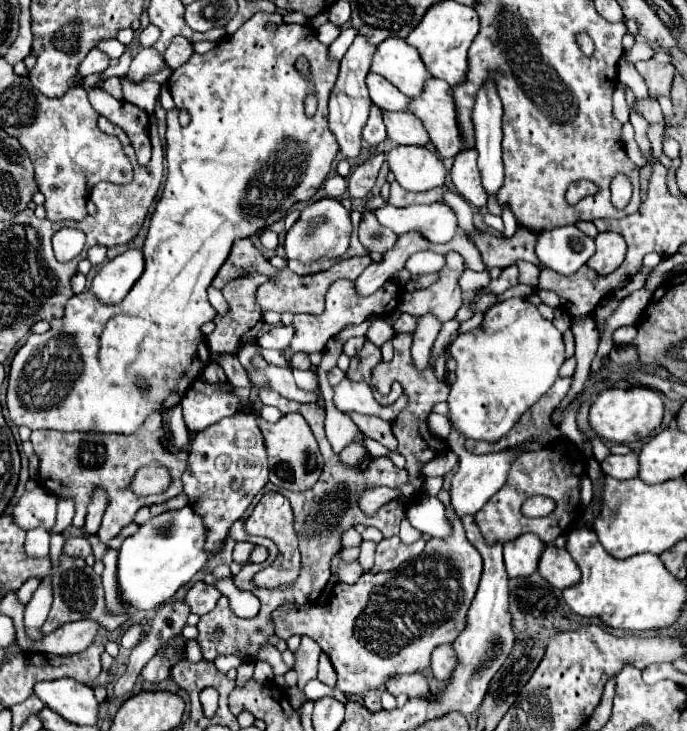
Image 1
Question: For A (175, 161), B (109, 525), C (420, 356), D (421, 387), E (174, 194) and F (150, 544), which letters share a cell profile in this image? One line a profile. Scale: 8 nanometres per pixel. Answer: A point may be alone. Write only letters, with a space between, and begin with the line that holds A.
A E
B
C
D
F

